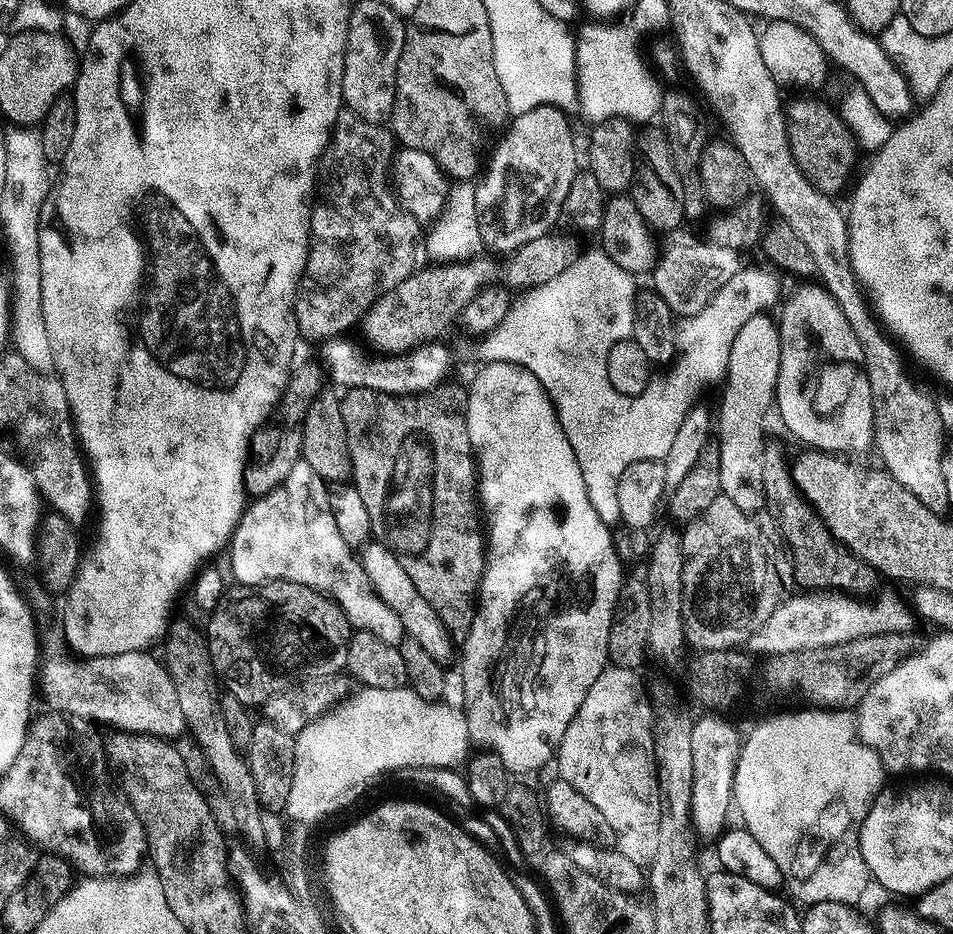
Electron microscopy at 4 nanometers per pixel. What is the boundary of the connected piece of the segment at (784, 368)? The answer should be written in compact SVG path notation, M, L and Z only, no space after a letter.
M804 282L801 288L796 288L788 296L788 301L784 304L784 309L778 315L778 325L780 332L780 369L777 374L777 382L775 388L774 408L780 411L780 420L788 427L788 432L792 436L797 436L801 440L801 445L807 446L812 450L822 452L830 452L833 454L852 454L848 452L864 452L867 448L873 447L876 439L876 427L874 426L874 406L872 405L872 391L870 390L870 382L868 375L864 369L864 351L858 342L858 338L854 334L854 330L850 330L850 322L846 322L846 314L842 314L842 306L838 306L838 302L819 282Z

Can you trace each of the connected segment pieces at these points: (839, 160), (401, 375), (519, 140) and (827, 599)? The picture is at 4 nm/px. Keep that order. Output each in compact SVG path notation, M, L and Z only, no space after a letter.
M796 100L786 108L786 131L794 162L809 182L820 192L842 191L848 175L857 171L858 145L841 113L820 100Z
M333 338L323 341L320 354L323 370L329 381L341 384L341 389L369 388L395 396L406 396L427 392L449 379L452 356L440 342L427 342L417 345L407 354L376 354L367 356L360 348L355 348L348 338Z
M535 107L515 116L495 143L485 170L473 189L474 226L480 230L483 247L508 256L524 244L549 233L559 221L564 197L578 171L576 148L570 132L567 113L556 107Z
M808 590L800 595L804 596L789 595L778 610L774 610L774 614L770 614L770 618L748 636L746 648L749 653L757 652L760 658L767 658L803 652L805 648L845 644L859 636L881 636L883 632L908 634L913 631L917 620L913 609L892 592L884 592L873 600L855 600L844 590Z

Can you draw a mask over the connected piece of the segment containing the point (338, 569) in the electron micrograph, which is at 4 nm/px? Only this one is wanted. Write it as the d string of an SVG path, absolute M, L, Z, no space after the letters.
M300 458L277 488L253 499L240 515L226 548L233 563L234 581L242 585L289 580L313 588L329 596L344 611L353 629L369 632L382 638L382 642L399 646L406 638L402 618L378 598L353 545L342 538L330 510L328 489L326 481Z

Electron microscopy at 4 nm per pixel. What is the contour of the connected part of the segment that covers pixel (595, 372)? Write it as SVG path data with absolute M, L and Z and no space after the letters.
M603 250L595 251L586 253L581 260L579 257L544 285L529 288L517 295L501 324L479 341L481 344L476 352L484 362L504 360L508 364L519 364L538 380L544 393L552 400L556 418L570 442L570 450L574 450L574 458L578 458L578 470L582 470L582 482L586 482L586 494L590 494L594 510L598 510L598 518L609 526L616 526L621 523L618 478L622 478L622 470L639 460L662 462L666 458L684 416L696 402L699 388L725 377L732 340L738 330L752 316L771 309L778 296L780 274L770 266L741 267L738 274L720 287L698 314L677 321L673 333L678 353L672 362L674 372L650 380L641 396L623 396L608 379L606 362L612 347L632 335L638 311L636 284L632 281L635 280L633 273L622 270L622 266L618 266L618 262L614 262L614 258L607 256Z

